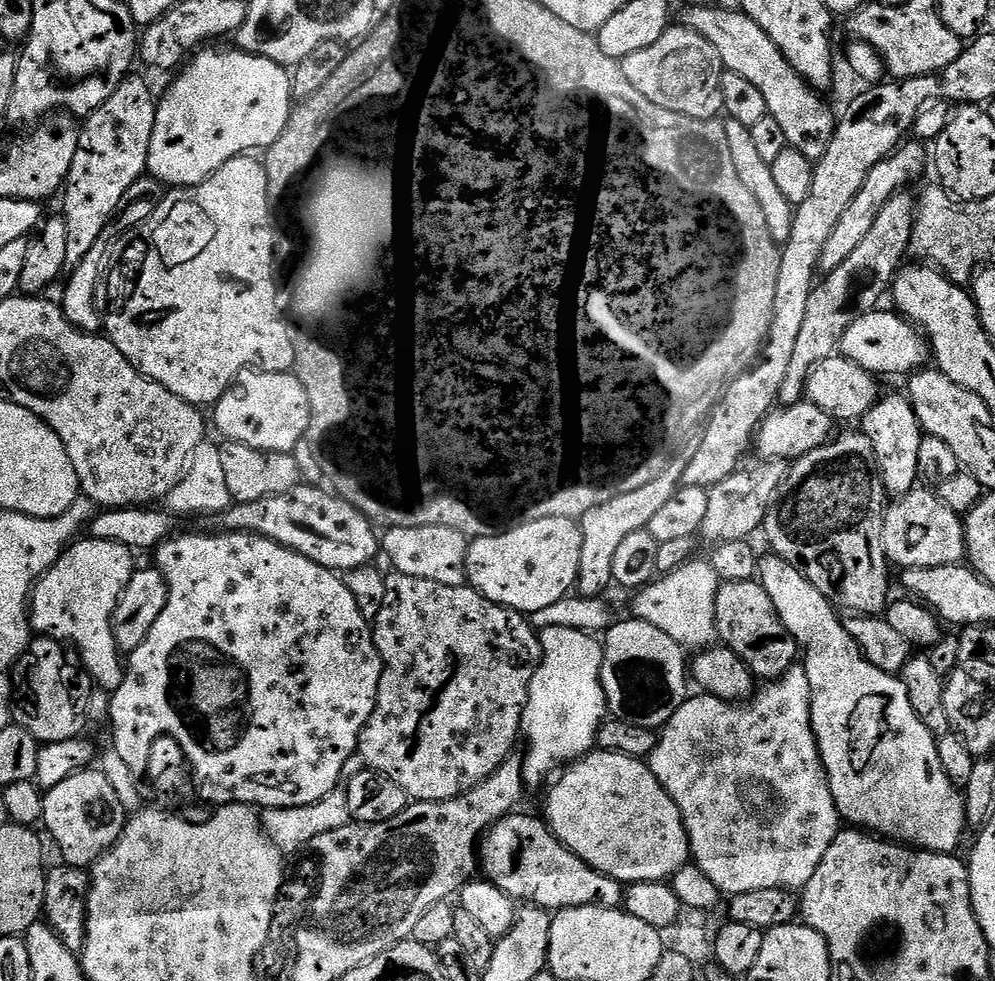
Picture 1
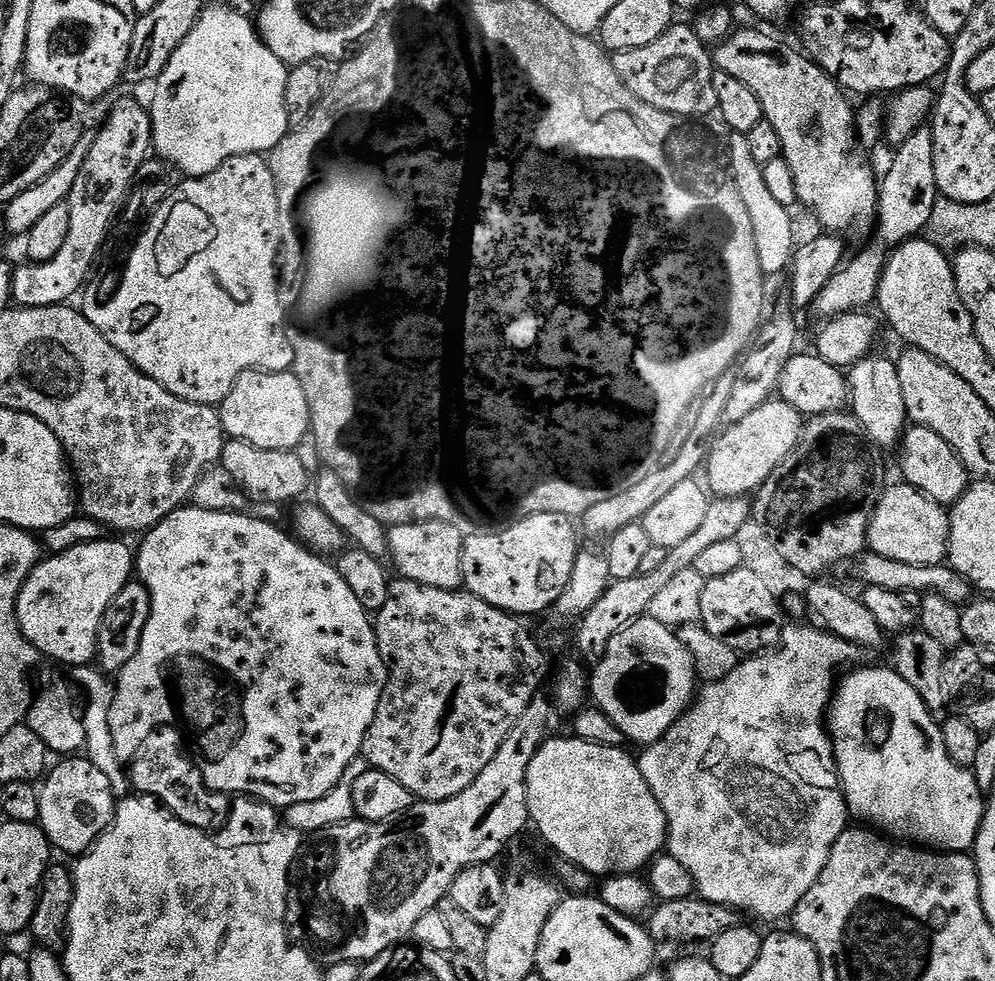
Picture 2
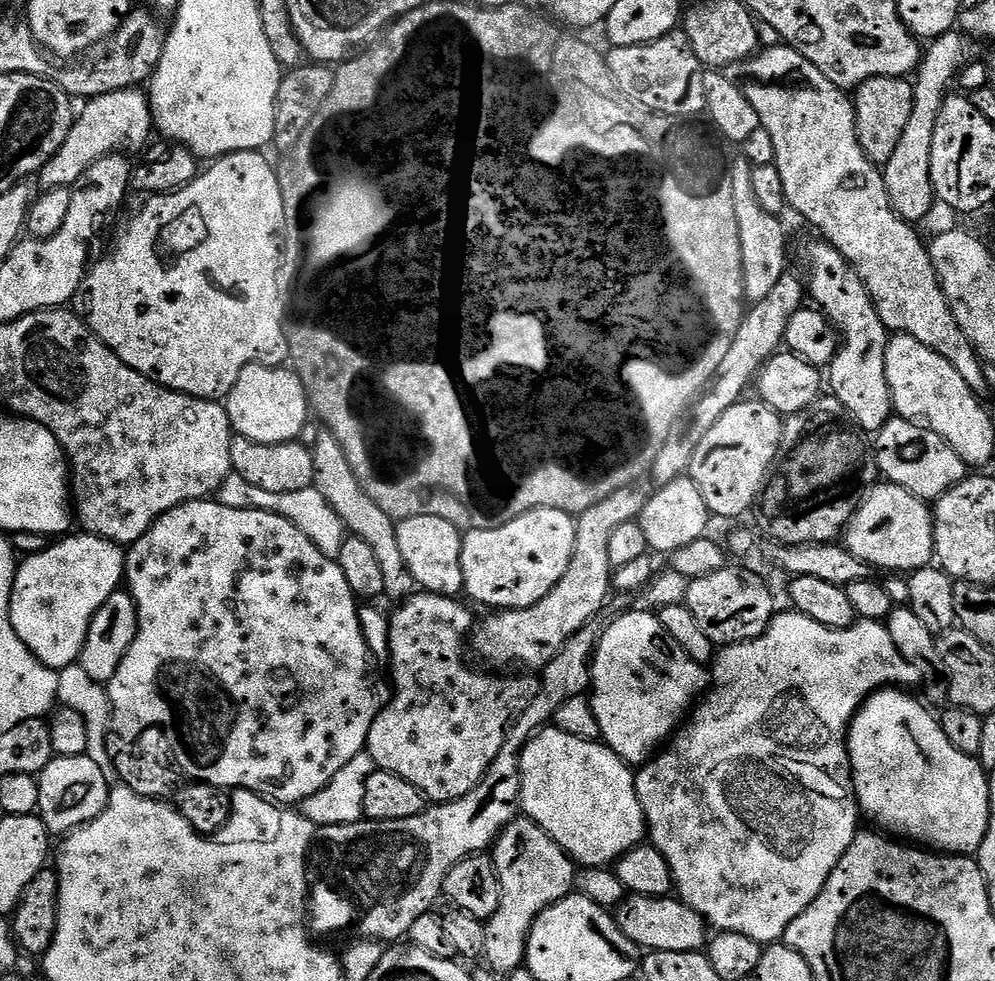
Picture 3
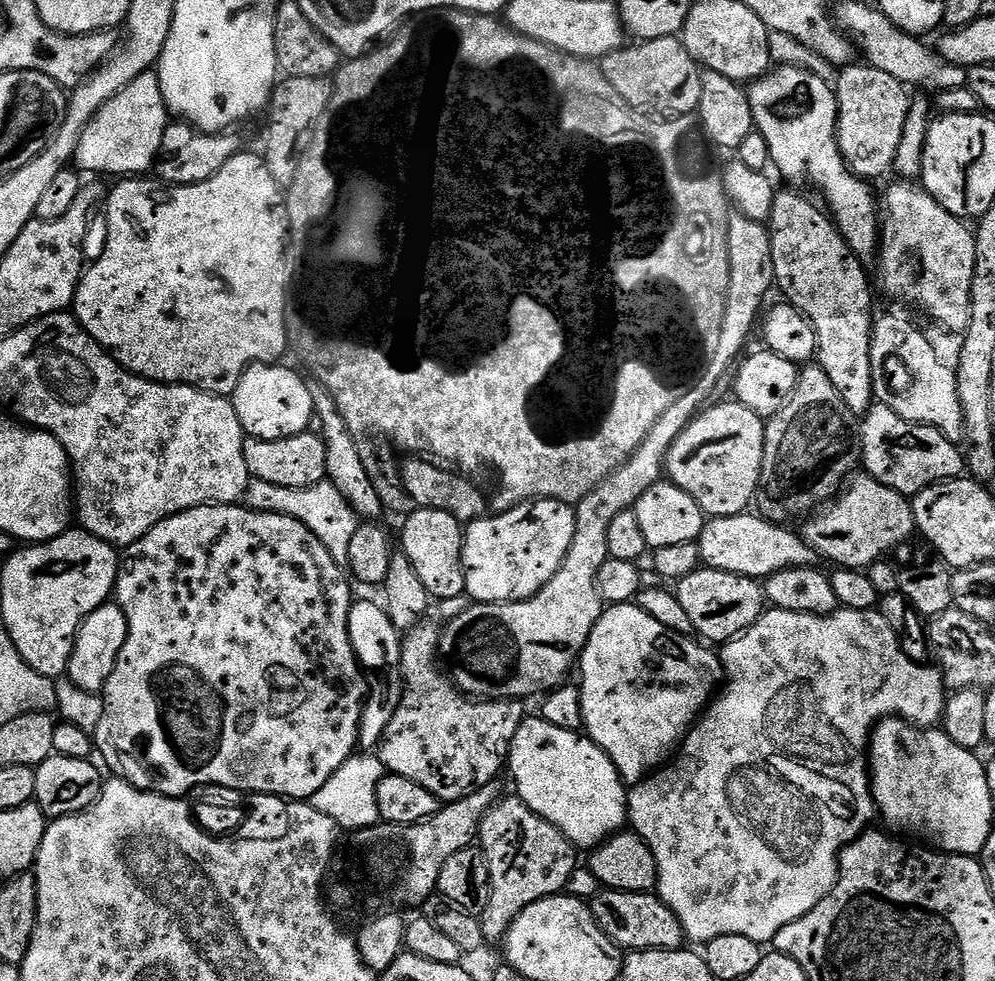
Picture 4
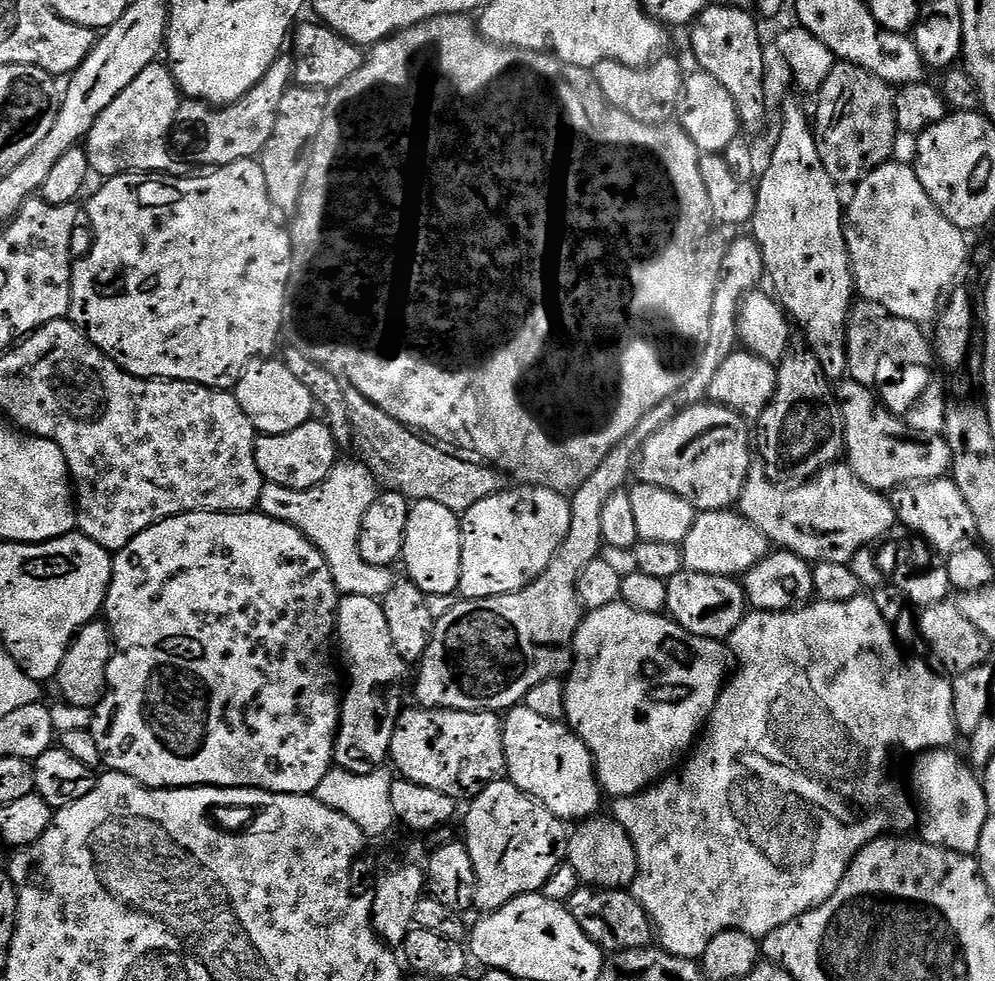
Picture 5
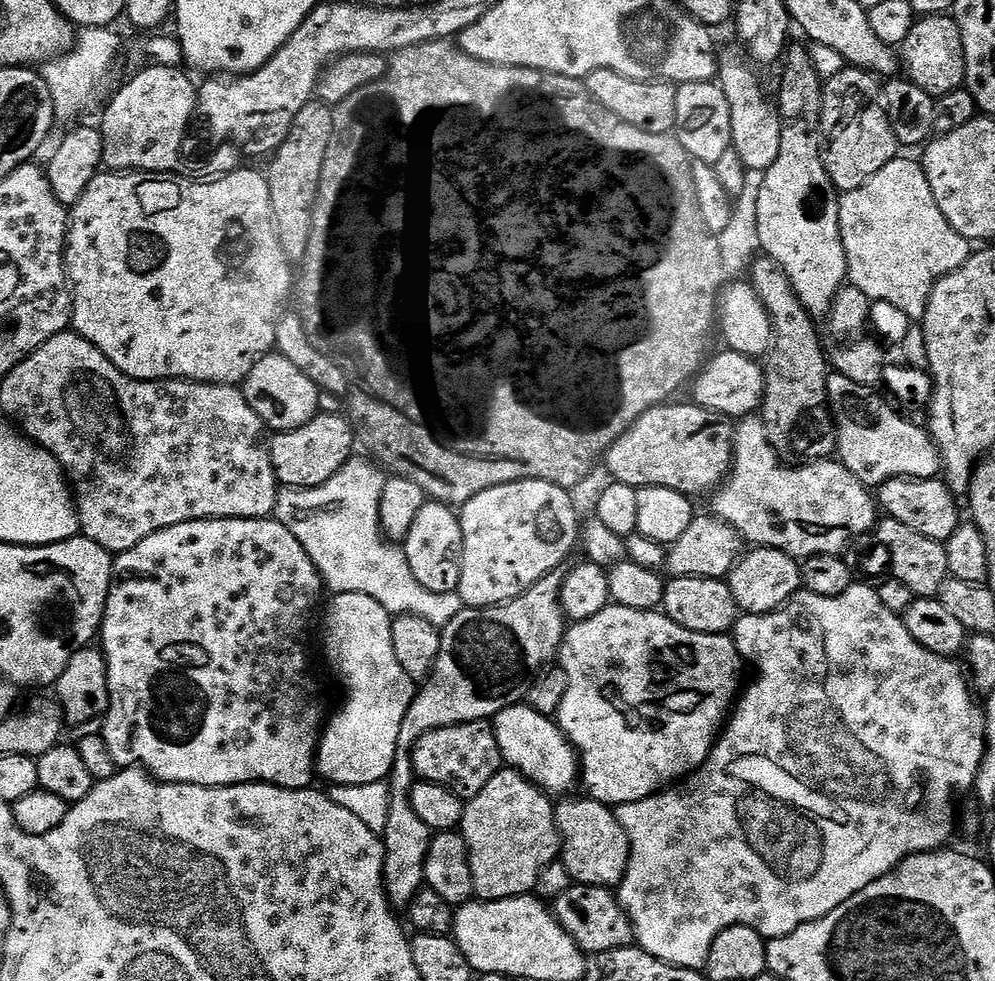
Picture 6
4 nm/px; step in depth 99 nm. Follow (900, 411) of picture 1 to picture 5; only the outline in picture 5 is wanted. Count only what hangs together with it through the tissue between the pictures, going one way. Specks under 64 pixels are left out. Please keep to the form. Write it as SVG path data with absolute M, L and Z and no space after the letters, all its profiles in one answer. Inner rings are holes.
M796 100L786 101L780 124L780 137L771 145L768 163L755 185L756 210L750 235L762 250L775 299L804 327L807 351L816 355L829 380L840 382L849 375L848 322L856 292L844 237L846 208L842 200L840 204L841 189L822 166L809 109L807 112Z

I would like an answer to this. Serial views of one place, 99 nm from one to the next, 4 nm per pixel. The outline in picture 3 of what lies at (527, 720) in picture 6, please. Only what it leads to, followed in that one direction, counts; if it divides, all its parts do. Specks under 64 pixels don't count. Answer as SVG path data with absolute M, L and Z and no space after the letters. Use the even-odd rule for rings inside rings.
M555 726L541 728L525 746L520 755L520 807L523 815L534 821L567 856L585 868L602 868L615 865L631 848L645 843L648 823L638 802L636 778L633 769L618 754L608 749L607 744L595 740L574 738Z

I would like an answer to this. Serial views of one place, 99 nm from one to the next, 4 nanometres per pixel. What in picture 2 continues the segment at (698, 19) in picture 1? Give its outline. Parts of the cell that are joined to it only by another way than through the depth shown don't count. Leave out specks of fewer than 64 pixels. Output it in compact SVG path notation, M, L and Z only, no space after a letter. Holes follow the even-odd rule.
M741 27L733 31L728 39L716 44L715 67L730 74L730 78L738 78L738 82L746 82L746 86L750 86L750 90L758 94L758 102L762 102L764 119L770 122L770 126L774 126L774 130L778 130L778 138L782 138L783 158L790 166L790 174L794 174L798 201L801 205L805 204L820 219L820 228L833 234L849 232L850 235L867 241L873 235L876 226L878 172L876 176L875 170L862 157L852 152L858 148L858 137L856 112L848 105L849 97L844 89L803 51L795 52L778 37L760 31L759 27Z

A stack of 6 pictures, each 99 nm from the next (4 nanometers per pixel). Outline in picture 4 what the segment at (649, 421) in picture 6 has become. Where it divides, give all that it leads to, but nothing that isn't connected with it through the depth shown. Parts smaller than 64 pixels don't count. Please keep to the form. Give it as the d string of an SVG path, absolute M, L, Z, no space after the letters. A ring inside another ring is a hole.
M738 402L732 404L716 404L705 407L678 434L674 446L670 446L666 461L666 476L671 484L686 490L694 502L703 510L705 517L737 516L740 512L748 512L748 503L755 501L758 496L760 477L762 476L762 462L764 461L764 443L766 434L765 417L754 414L746 406Z

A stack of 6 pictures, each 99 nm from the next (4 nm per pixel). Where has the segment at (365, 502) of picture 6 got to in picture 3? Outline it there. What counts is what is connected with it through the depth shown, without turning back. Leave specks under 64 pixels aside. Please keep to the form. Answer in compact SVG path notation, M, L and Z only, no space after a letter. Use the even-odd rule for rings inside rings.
M233 471L226 478L226 482L222 482L218 499L222 506L230 506L234 510L266 510L278 514L294 522L294 526L298 526L298 530L302 530L302 534L306 534L306 538L310 538L310 542L314 542L314 546L318 546L322 554L333 558L340 555L346 539L344 523L342 518L338 518L338 514L334 514L334 506L330 506L330 502L326 502L326 498L322 498L322 494L318 494L314 486L306 490L294 490L294 494L270 494L270 490L250 486L246 478Z

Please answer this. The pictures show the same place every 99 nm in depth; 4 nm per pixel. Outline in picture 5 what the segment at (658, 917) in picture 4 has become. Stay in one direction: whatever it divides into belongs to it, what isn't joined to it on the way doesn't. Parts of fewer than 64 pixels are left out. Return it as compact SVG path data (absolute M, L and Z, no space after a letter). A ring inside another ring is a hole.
M581 886L566 902L574 922L586 930L590 939L604 949L605 953L615 954L626 950L649 947L654 940L654 925L643 906L632 897L631 891L619 888L593 888Z

